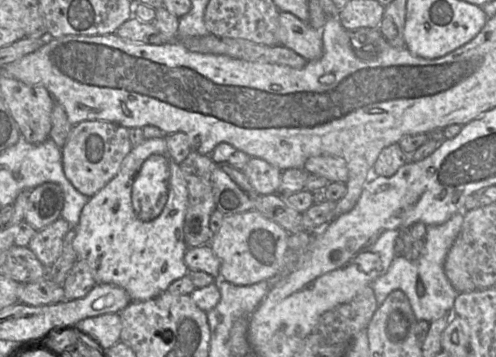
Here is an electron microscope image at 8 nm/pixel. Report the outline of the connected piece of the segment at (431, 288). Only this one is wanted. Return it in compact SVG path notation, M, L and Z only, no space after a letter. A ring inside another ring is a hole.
M464 210L457 212L442 224L428 226L424 237L424 254L418 260L396 255L386 273L371 284L378 305L381 305L392 291L401 290L407 296L418 321L425 320L431 323L446 315L453 315L454 301L459 293L447 278L444 263L450 248L460 234L463 220ZM418 281L422 282L425 287L425 293L422 296L417 294Z

